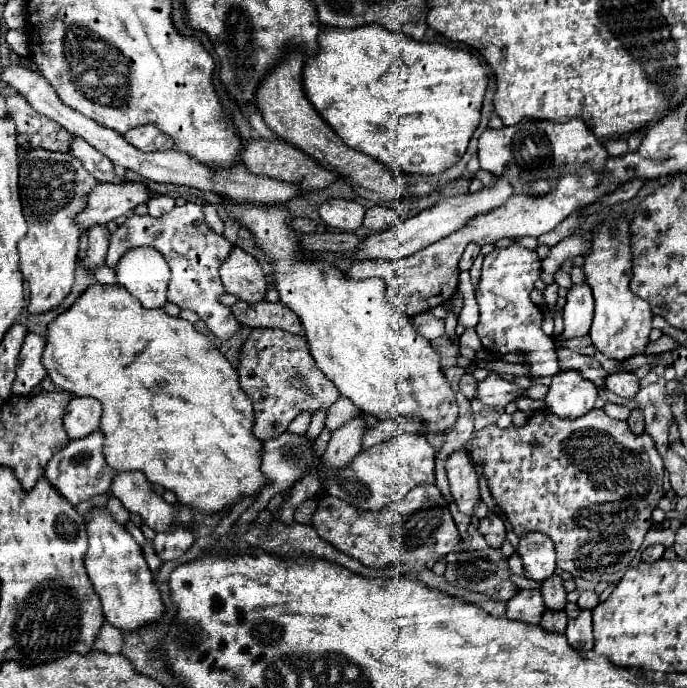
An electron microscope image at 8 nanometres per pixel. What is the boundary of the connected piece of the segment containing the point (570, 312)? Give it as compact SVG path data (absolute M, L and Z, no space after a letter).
M573 285L567 293L567 305L563 311L565 331L563 339L571 337L585 337L591 329L593 321L593 295L589 285Z

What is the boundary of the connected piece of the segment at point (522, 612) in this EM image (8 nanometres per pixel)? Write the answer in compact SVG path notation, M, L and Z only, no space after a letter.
M517 591L517 595L507 603L507 617L513 621L539 625L545 613L545 603L539 591Z

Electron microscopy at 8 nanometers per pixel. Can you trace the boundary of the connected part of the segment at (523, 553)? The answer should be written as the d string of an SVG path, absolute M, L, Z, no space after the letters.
M529 533L519 541L519 557L523 559L523 575L533 581L545 581L555 573L555 547L541 533Z

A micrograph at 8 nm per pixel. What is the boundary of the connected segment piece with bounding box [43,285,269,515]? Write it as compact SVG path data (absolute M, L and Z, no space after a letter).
M93 285L89 287L77 303L67 309L63 315L59 315L49 327L47 327L47 347L43 353L43 365L49 371L49 379L63 391L69 391L77 397L95 397L103 405L103 419L101 419L101 433L105 435L105 445L103 445L103 455L115 471L143 471L149 483L163 485L169 491L175 491L177 501L181 505L187 505L191 509L197 509L205 515L215 515L227 507L237 505L245 497L255 497L259 491L269 485L267 477L261 473L261 453L263 453L263 441L259 441L253 435L253 401L245 397L239 385L239 375L237 369L221 355L217 349L215 341L201 335L199 331L193 329L191 323L179 319L179 317L169 317L163 309L143 309L133 295L129 295L121 285Z

